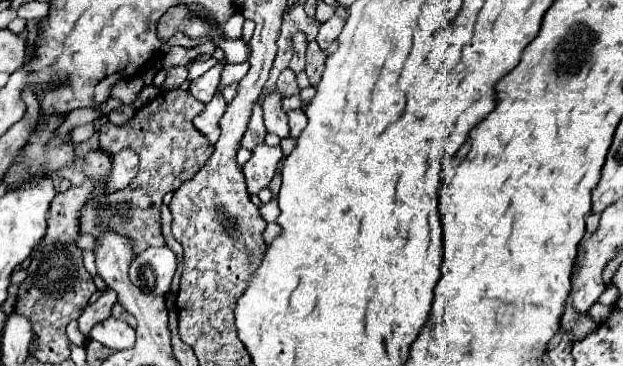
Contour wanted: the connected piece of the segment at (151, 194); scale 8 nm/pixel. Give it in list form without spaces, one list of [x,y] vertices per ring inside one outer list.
[[[170,89],[156,95],[156,99],[152,99],[148,105],[136,109],[128,123],[114,125],[108,121],[100,127],[100,145],[106,151],[134,149],[140,155],[140,173],[136,175],[136,181],[128,185],[128,189],[104,195],[104,199],[96,203],[90,201],[82,207],[82,233],[96,237],[96,225],[112,227],[114,231],[132,237],[136,253],[142,253],[148,247],[164,245],[164,237],[160,233],[162,197],[168,191],[176,191],[184,181],[192,179],[212,155],[212,143],[192,125],[192,119],[200,111],[204,111],[204,103],[196,101],[190,91]]]

